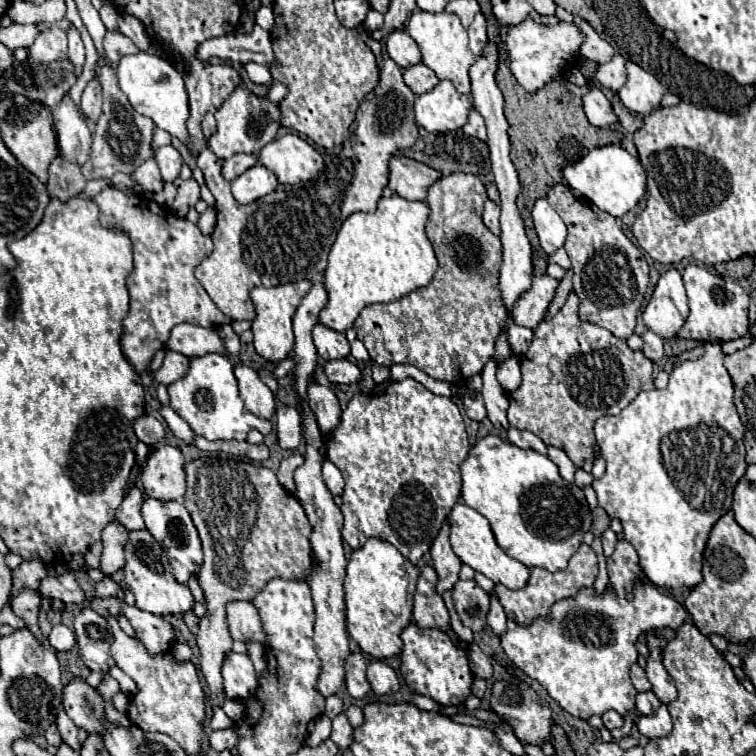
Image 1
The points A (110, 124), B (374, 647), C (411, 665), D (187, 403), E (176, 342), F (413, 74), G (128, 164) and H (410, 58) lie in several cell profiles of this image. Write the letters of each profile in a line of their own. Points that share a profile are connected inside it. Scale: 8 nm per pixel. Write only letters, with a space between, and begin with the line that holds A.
A G
B
C
D
E
F
H

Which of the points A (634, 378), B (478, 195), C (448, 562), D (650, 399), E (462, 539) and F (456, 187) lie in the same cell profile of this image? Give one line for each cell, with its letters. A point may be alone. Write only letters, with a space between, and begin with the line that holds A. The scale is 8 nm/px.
A
B F
C
D
E

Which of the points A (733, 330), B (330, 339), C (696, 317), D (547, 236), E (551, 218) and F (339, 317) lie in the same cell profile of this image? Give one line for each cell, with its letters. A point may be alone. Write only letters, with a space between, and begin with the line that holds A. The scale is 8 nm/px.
A C
B
D E
F

